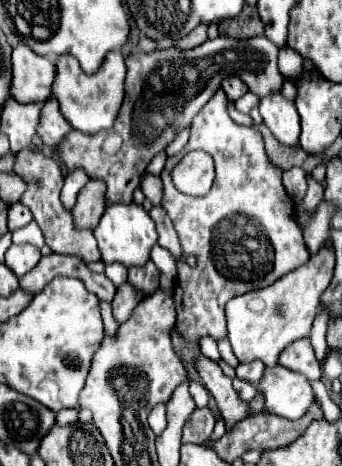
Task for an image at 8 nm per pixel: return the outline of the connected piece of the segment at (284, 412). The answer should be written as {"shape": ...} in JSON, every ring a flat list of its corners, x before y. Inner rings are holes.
{"shape":[[283,366,265,368,261,382,255,386,257,392,265,398,265,412,287,420,301,418,315,396,309,380,303,374,297,374]]}

